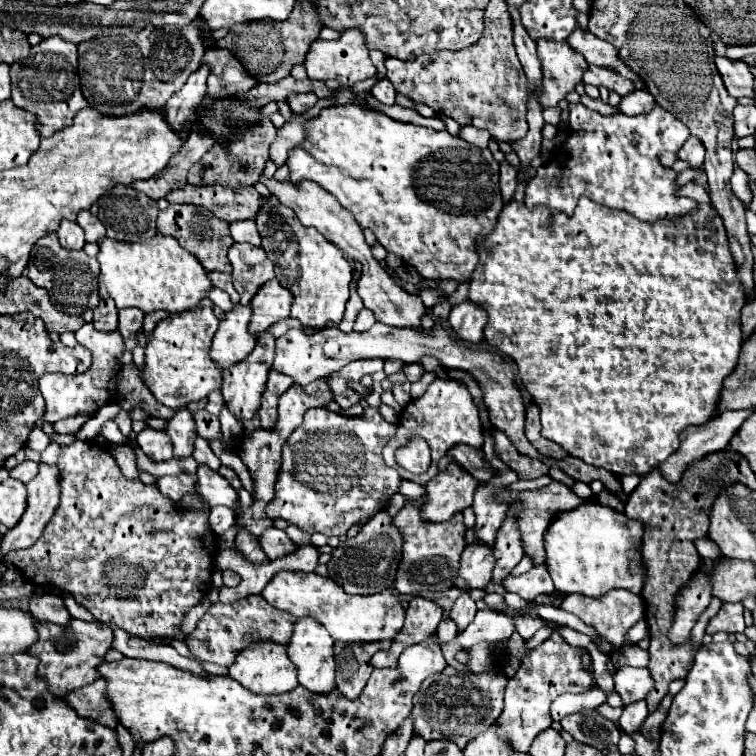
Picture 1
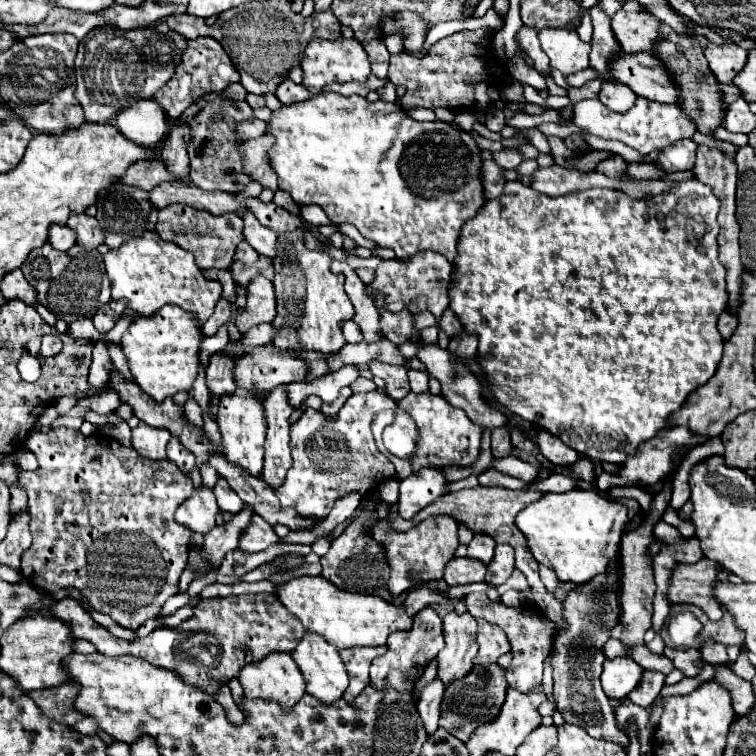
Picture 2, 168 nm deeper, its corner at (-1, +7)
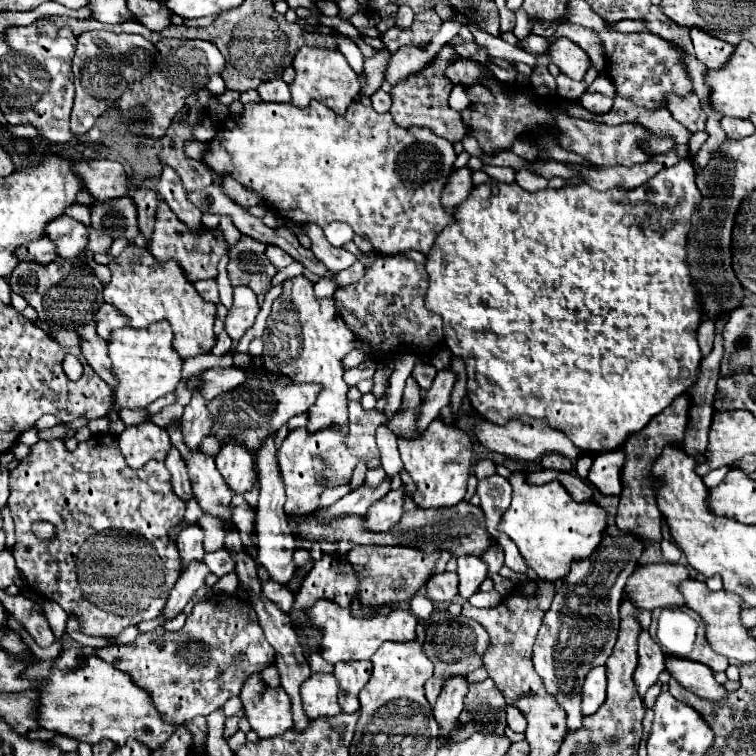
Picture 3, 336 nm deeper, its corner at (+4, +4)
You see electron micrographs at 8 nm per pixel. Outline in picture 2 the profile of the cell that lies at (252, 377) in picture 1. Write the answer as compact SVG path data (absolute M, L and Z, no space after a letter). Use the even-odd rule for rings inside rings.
M234 391L234 395L226 395L226 399L218 405L218 429L222 435L222 453L228 463L242 467L248 475L260 477L264 465L264 435L266 435L266 421L264 421L264 405L256 399L250 391Z

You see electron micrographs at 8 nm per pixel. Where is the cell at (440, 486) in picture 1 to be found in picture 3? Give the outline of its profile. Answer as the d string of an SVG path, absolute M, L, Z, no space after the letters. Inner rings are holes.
M405 486L387 492L387 496L383 496L377 504L373 504L365 514L367 518L365 528L373 532L391 530L401 520L401 514L405 512L403 500L405 500Z

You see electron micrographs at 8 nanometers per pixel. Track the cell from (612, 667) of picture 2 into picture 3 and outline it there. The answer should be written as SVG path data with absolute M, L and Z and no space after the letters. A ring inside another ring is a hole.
M597 666L587 674L583 686L581 710L585 716L595 714L601 708L601 704L605 702L605 690L607 690L607 668Z

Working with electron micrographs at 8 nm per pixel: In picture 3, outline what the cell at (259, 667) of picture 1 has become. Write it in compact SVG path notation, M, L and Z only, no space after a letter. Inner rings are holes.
M259 672L249 676L249 682L245 682L239 698L241 698L241 704L243 704L245 716L247 716L251 728L257 732L259 738L279 736L293 726L293 716L291 716L291 710L289 710L289 694L285 694L285 690L281 686L277 690L269 688Z

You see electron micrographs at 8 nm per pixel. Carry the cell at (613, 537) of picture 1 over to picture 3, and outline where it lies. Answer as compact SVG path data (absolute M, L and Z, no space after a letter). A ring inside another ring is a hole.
M515 472L509 482L513 486L513 502L497 528L517 544L521 556L539 578L557 582L569 574L569 566L577 558L589 558L589 554L597 550L607 526L607 512L599 504L573 500L559 482L529 486L519 472Z

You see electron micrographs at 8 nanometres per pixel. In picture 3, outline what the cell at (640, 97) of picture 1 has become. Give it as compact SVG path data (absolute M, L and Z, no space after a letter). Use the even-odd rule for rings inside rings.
M583 94L579 98L579 102L591 110L591 112L597 112L597 114L605 114L611 110L613 106L613 100L609 96L603 96L603 94Z

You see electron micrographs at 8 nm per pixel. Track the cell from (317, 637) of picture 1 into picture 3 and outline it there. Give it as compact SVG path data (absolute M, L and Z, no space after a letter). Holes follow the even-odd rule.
M311 674L301 684L303 710L309 718L335 716L341 712L337 704L337 678L335 674Z

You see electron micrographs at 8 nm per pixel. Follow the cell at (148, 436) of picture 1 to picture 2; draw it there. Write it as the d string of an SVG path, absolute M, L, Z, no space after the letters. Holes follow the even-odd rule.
M138 423L136 429L132 429L132 449L148 459L166 459L166 445L170 441L170 431L164 431L162 427L152 427L146 423Z

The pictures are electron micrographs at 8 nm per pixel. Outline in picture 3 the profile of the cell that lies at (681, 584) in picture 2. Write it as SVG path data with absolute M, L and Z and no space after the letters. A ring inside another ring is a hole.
M645 564L637 568L625 586L629 596L643 610L655 610L665 606L683 606L679 584L690 578L689 570L681 570L679 564Z

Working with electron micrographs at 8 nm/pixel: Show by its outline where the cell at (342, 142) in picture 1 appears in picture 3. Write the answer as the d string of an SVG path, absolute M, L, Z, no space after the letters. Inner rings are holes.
M291 102L249 104L243 116L229 118L217 130L205 160L213 170L231 174L243 186L259 192L279 216L297 224L313 222L321 228L333 220L345 222L355 234L369 238L381 256L397 256L407 250L429 254L437 234L455 222L453 212L441 204L441 194L457 160L453 144L433 134L433 130L417 126L401 128L389 112L377 114L371 106L359 102L351 102L343 116L333 114L321 102L311 102L305 108L297 108Z

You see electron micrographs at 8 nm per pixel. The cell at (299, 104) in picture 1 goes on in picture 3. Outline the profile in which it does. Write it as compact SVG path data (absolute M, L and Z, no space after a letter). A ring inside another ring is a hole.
M281 78L263 82L257 88L257 92L259 92L259 96L261 96L263 102L289 102L289 98L291 98L289 86Z

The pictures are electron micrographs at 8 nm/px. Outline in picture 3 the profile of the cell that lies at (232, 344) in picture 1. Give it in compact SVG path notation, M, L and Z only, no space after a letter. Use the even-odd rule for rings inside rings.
M193 392L191 402L185 406L185 412L181 416L181 432L185 436L185 444L189 448L197 448L201 444L201 438L211 430L213 416L207 408L209 402L201 398L201 392Z

